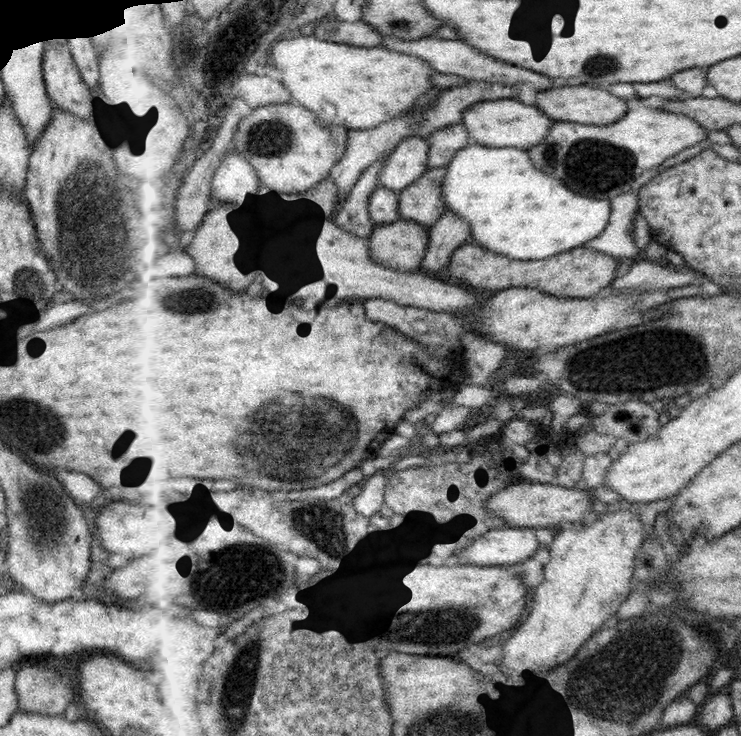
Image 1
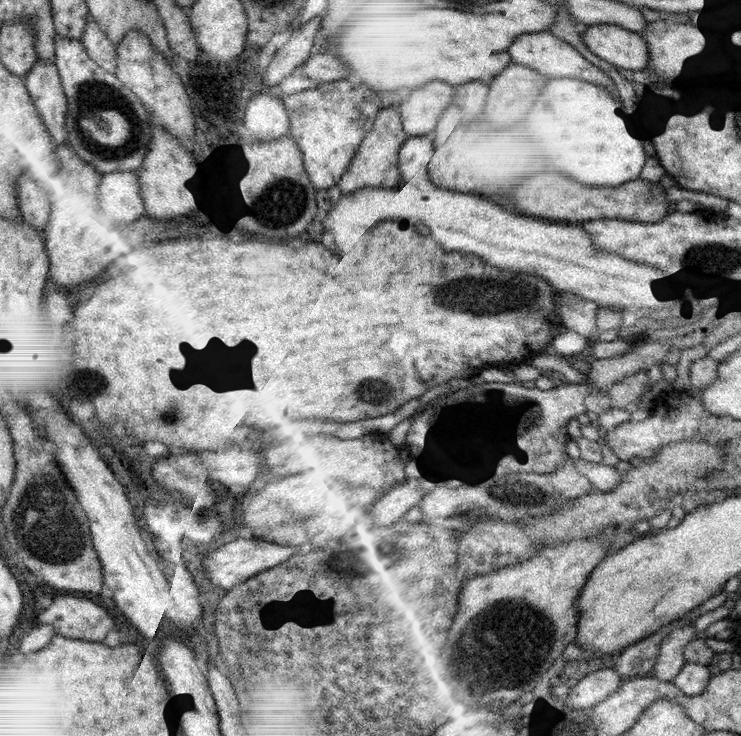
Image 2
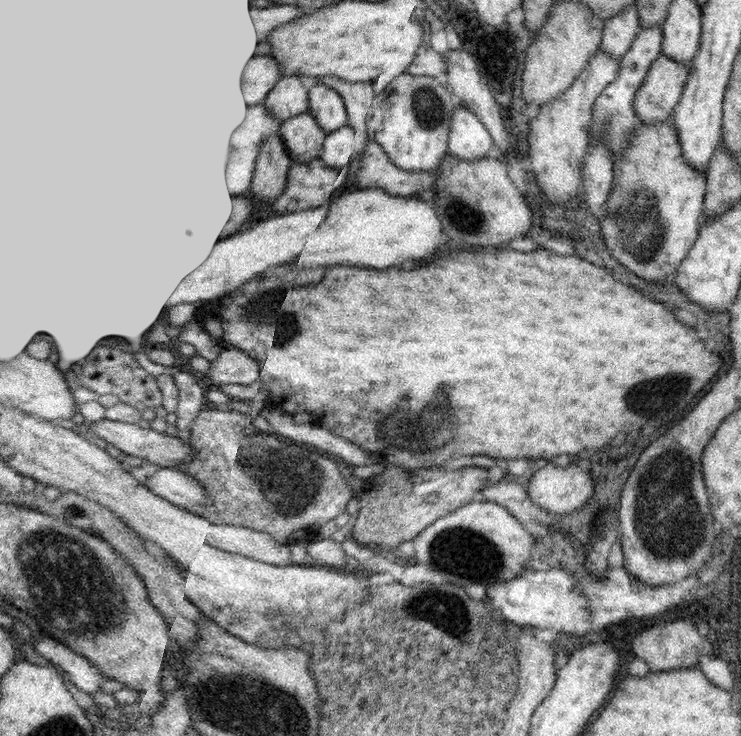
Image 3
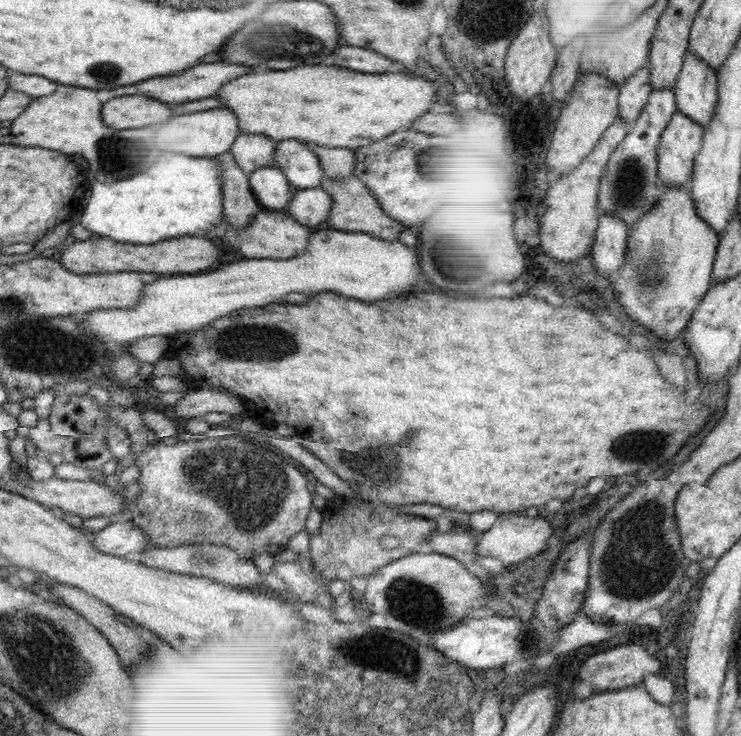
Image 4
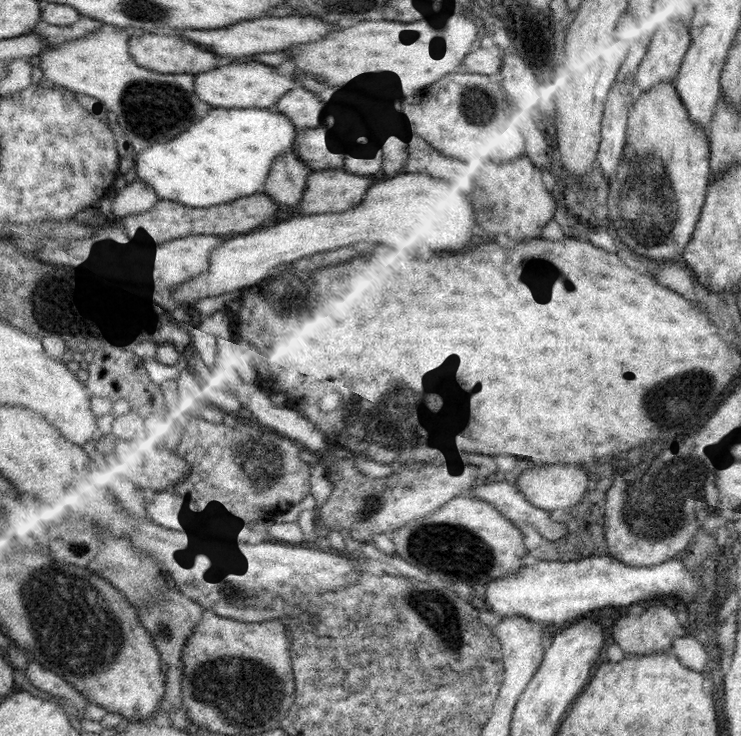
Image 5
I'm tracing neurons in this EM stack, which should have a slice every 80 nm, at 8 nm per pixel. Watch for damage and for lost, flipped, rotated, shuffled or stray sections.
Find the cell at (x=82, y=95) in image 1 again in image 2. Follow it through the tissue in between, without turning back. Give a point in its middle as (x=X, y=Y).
(x=42, y=81)

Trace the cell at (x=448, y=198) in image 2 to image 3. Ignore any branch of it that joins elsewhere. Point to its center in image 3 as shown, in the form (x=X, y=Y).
(x=369, y=228)

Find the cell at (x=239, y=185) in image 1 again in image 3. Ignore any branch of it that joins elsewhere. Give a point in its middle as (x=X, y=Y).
(x=470, y=138)

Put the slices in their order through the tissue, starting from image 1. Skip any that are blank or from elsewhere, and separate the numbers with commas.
1, 5, 3, 4, 2

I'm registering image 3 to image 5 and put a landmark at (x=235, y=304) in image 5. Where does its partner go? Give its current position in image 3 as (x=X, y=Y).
(x=220, y=306)

